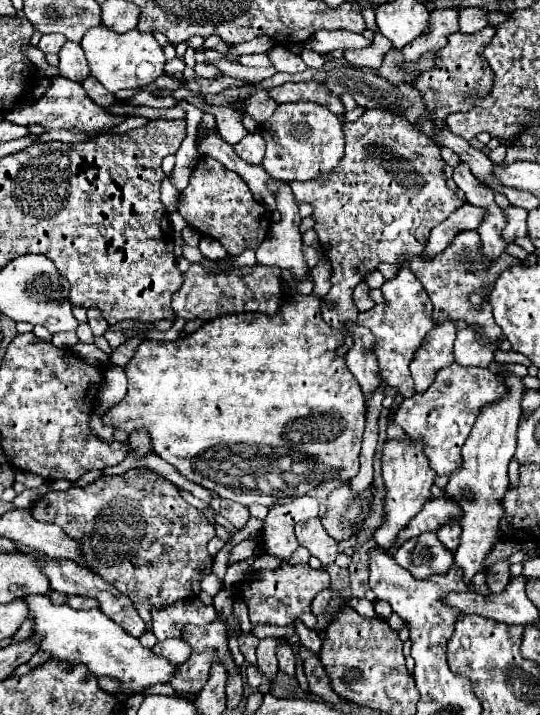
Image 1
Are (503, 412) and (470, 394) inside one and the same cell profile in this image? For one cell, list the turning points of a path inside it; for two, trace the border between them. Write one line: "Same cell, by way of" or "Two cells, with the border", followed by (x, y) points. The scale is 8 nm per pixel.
Two cells, with the border (467, 438), (470, 436), (474, 423), (476, 423), (476, 419), (478, 419), (482, 409), (487, 404), (502, 401), (503, 398), (510, 394), (504, 375)

